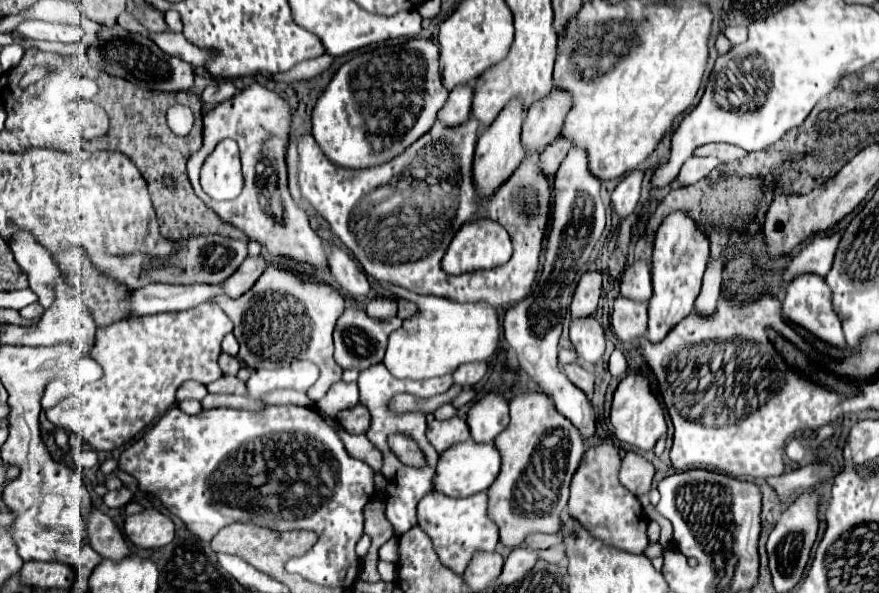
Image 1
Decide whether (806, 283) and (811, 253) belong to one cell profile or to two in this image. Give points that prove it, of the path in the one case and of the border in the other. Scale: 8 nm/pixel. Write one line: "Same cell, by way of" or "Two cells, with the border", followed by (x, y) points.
Two cells, with the border (784, 284), (789, 283), (790, 280), (793, 280), (796, 276), (799, 276), (803, 273), (818, 273), (820, 276), (825, 277)

